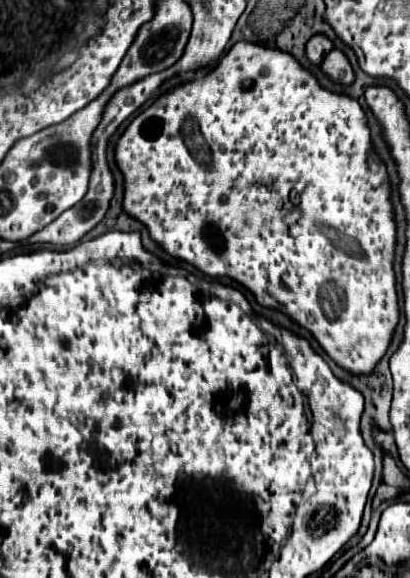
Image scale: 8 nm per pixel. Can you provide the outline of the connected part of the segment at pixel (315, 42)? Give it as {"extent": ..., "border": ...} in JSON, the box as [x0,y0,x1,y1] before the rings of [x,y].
{"extent":[307,35,333,63],"border":[[[315,35],[315,37],[311,37],[311,41],[307,43],[307,59],[309,59],[311,63],[321,63],[331,49],[333,49],[331,39],[327,39],[325,35]]]}

